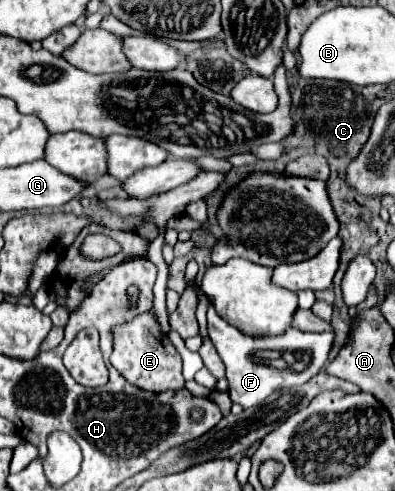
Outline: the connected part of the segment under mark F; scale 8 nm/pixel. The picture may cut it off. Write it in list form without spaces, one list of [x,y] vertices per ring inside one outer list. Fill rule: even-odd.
[[[208,297],[208,331],[210,331],[210,339],[212,339],[218,355],[222,357],[222,361],[226,365],[226,377],[230,381],[228,395],[232,401],[240,403],[244,409],[260,405],[274,391],[288,389],[294,385],[304,385],[308,379],[312,379],[326,363],[328,353],[332,349],[332,341],[334,341],[332,331],[306,333],[306,331],[298,331],[294,327],[290,327],[282,337],[264,337],[264,339],[246,337],[238,329],[234,329],[230,323],[226,323],[224,319],[218,317],[210,297]],[[266,349],[278,351],[284,365],[272,367],[270,363],[262,363],[258,359],[258,355],[264,353]]]

